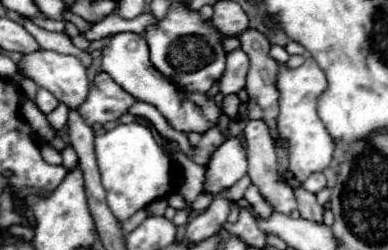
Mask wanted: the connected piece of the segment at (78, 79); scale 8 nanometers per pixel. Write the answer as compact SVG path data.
M38 50L38 52L26 54L18 66L22 68L24 76L34 80L40 88L46 88L48 92L52 92L58 98L58 102L66 104L70 110L78 110L90 92L90 80L88 80L86 68L74 56L66 56L50 50Z

